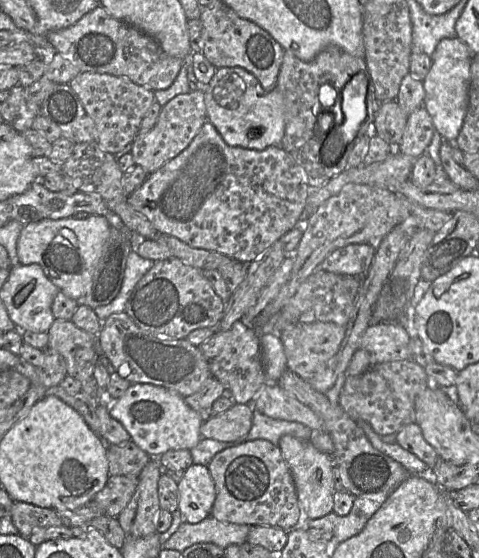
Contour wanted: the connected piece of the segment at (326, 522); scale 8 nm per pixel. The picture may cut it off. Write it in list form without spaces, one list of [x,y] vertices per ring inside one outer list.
[[[378,492],[356,497],[351,511],[346,516],[331,512],[321,518],[309,519],[304,516],[292,529],[308,530],[318,528],[332,533],[336,542],[344,542],[359,534],[373,514],[386,502],[390,493]]]

